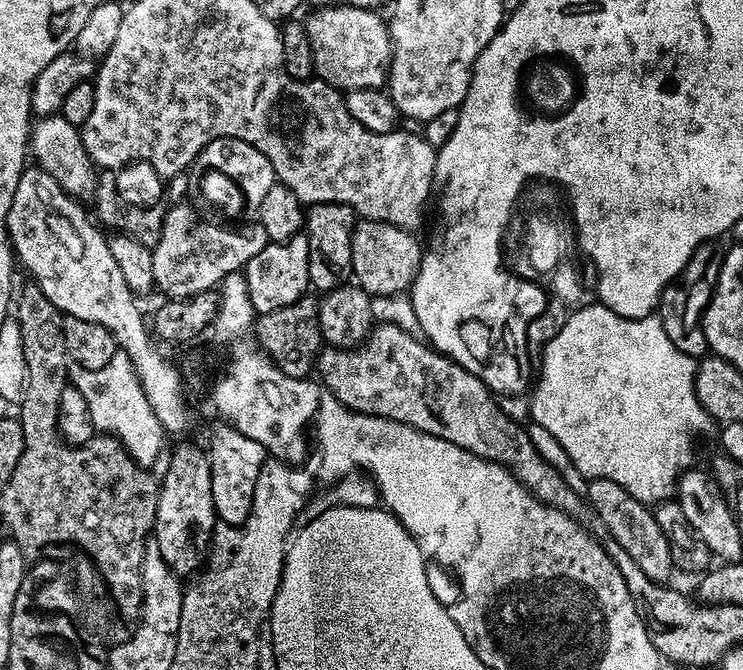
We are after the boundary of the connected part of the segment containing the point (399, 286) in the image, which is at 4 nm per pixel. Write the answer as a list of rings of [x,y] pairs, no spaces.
[[[361,219],[352,231],[352,276],[355,283],[369,296],[398,296],[407,293],[420,269],[422,244],[415,240],[407,228],[399,228],[390,222]]]

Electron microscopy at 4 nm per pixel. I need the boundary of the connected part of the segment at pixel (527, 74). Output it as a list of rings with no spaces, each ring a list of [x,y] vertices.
[[[532,52],[532,56],[520,64],[520,72],[512,76],[512,108],[516,108],[524,120],[564,120],[564,116],[576,112],[580,100],[584,100],[584,68],[580,68],[568,52]]]

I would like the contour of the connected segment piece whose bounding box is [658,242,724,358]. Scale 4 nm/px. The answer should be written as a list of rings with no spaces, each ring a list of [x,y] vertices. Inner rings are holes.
[[[712,242],[700,244],[678,279],[660,293],[658,315],[670,342],[674,342],[674,346],[678,346],[682,354],[693,358],[703,358],[710,352],[702,321],[724,261],[724,252],[716,249],[716,246]]]

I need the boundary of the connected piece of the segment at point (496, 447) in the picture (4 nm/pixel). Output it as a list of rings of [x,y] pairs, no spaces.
[[[376,324],[364,339],[364,343],[357,348],[325,347],[317,356],[314,368],[318,373],[319,383],[327,391],[332,392],[334,398],[338,398],[338,402],[342,402],[350,411],[390,418],[414,426],[426,434],[434,434],[474,454],[477,460],[491,460],[493,464],[500,464],[508,469],[509,473],[543,504],[548,504],[573,518],[583,517],[584,508],[586,512],[586,502],[581,493],[580,496],[576,493],[577,489],[568,483],[561,469],[555,464],[547,464],[536,453],[529,429],[515,424],[500,409],[501,401],[484,385],[482,378],[470,374],[470,370],[458,366],[451,358],[437,352],[419,335],[402,330],[393,324]]]

